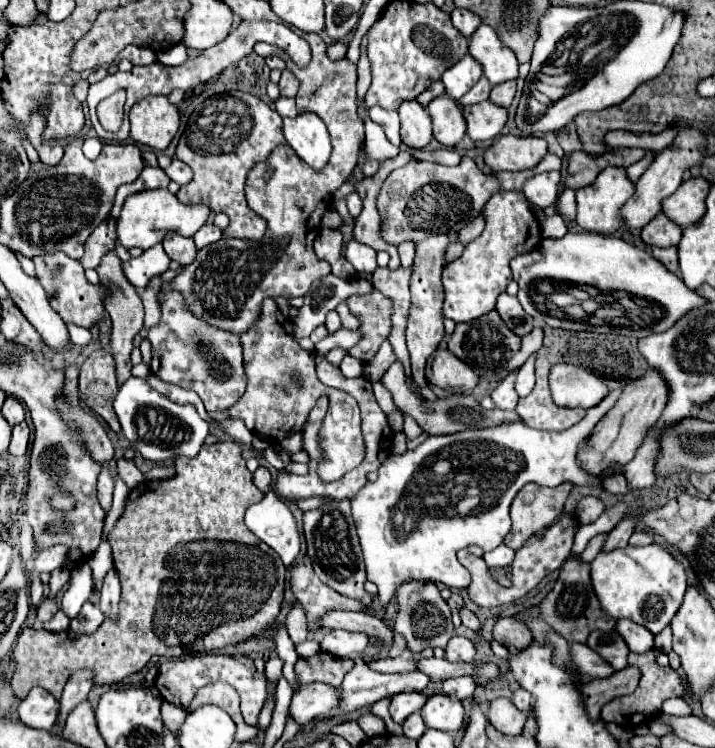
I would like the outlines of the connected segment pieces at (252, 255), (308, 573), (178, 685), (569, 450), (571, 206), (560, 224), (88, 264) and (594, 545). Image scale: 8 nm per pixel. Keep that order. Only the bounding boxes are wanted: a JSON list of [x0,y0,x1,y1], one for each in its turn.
[[159,30,365,336],[289,556,367,632],[155,654,265,726],[351,388,623,608],[555,188,575,220],[541,214,567,238],[81,216,115,268],[577,534,607,562]]

